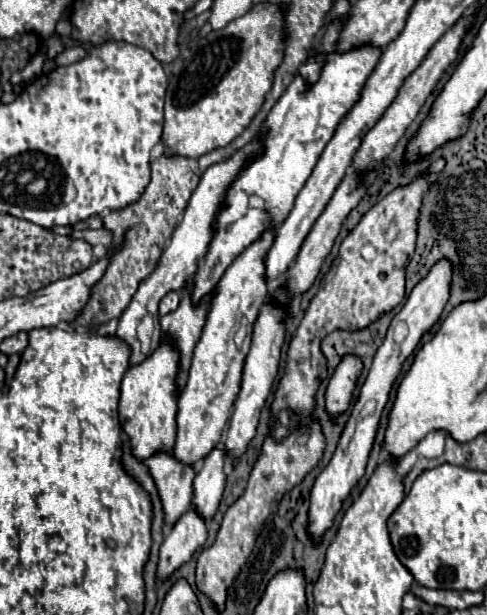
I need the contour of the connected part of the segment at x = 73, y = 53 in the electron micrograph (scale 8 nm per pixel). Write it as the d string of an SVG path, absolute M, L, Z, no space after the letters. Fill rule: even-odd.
M67 37L63 38L63 42L66 45L66 49L55 57L57 66L71 65L71 63L75 63L75 61L81 61L81 59L87 55L86 49L82 46L72 45L67 48Z

